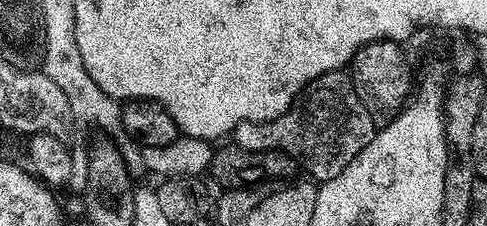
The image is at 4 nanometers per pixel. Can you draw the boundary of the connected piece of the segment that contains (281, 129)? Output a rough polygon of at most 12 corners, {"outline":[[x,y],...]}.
{"outline":[[350,72],[321,75],[245,151],[282,149],[322,183],[375,138]]}

